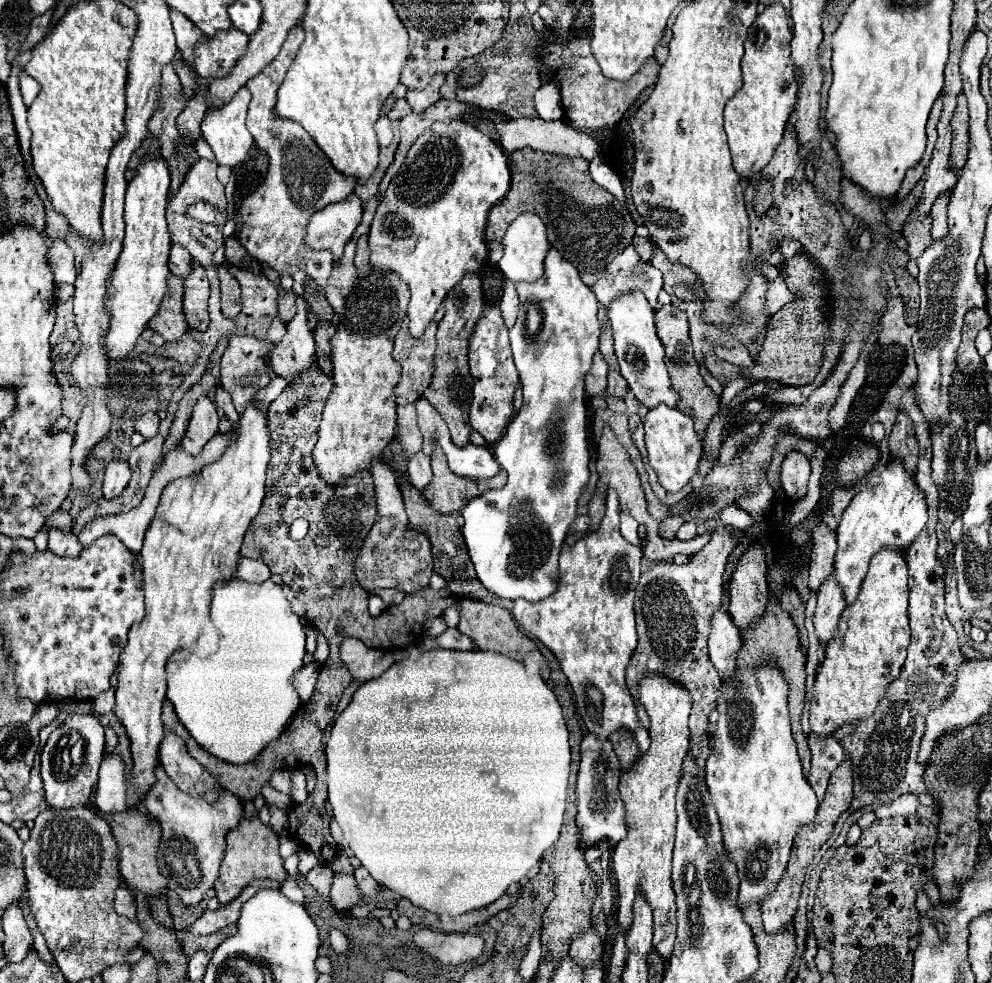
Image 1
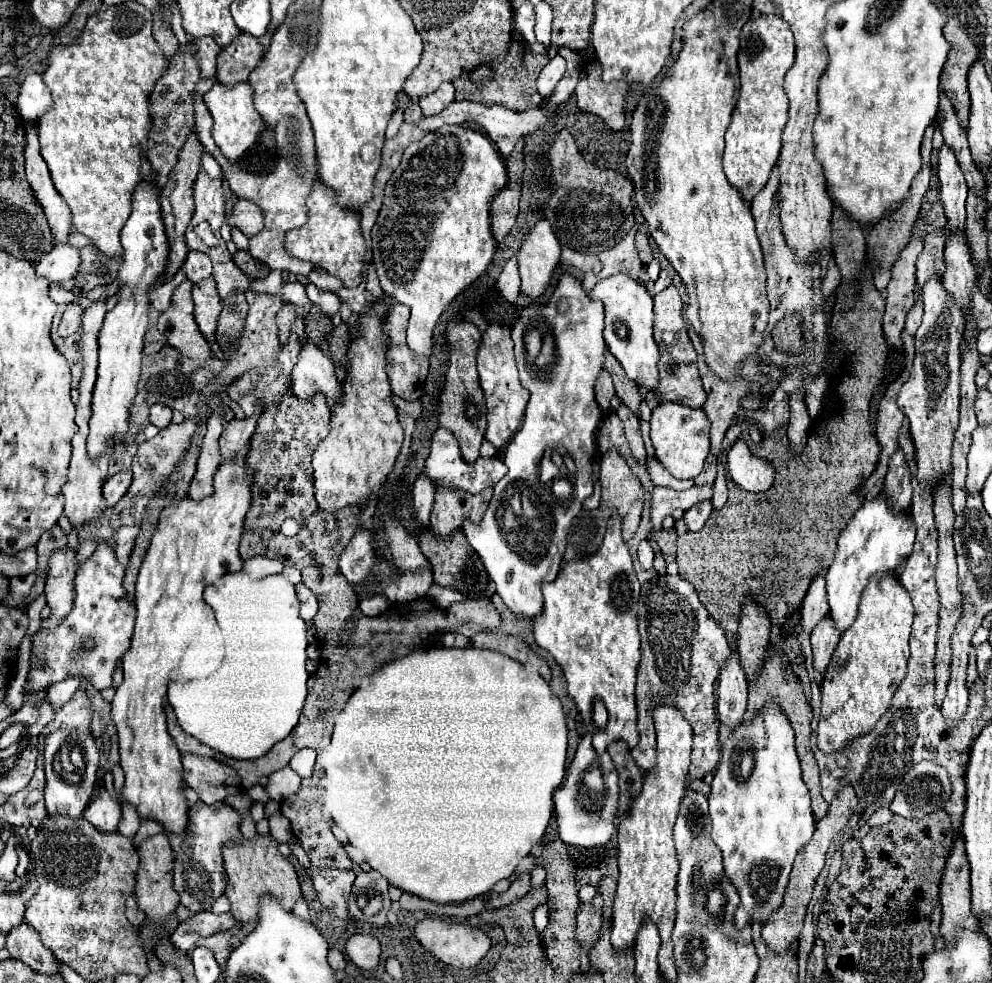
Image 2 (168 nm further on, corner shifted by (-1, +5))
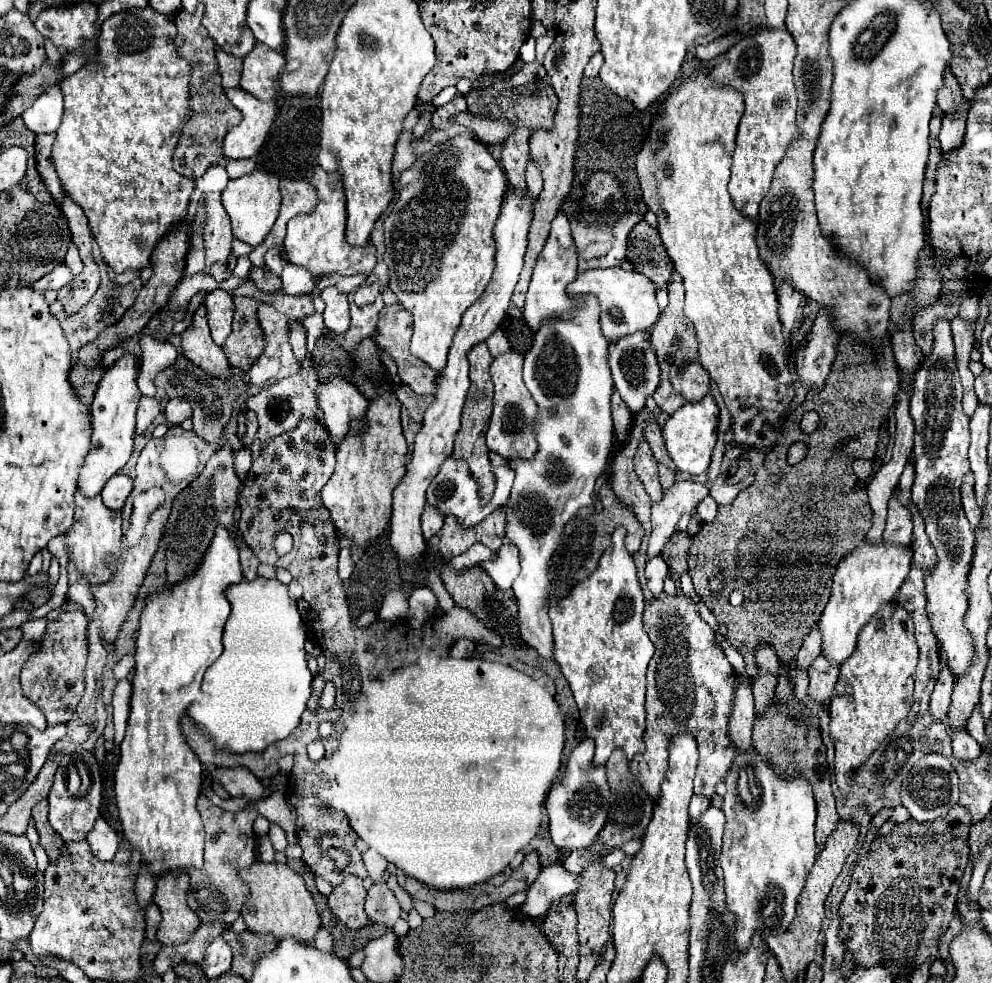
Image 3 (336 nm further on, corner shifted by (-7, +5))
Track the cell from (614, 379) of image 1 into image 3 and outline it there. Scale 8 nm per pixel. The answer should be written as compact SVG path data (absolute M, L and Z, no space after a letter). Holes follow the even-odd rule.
M641 440L639 448L635 452L635 472L637 472L639 480L643 482L651 500L657 502L663 496L663 492L661 492L661 484L657 478L657 460L653 458L653 452L651 452L647 440Z

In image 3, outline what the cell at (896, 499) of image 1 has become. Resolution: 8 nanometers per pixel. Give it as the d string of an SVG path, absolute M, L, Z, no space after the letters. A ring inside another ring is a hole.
M863 540L851 554L847 554L833 576L831 598L823 610L819 628L823 634L823 654L827 654L837 666L847 660L857 644L857 632L861 626L881 608L881 604L895 600L895 594L909 574L913 550L909 546L895 546L887 542Z

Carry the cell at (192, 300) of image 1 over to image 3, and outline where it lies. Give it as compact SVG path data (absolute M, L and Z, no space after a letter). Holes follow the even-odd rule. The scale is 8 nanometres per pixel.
M213 290L205 296L205 308L207 308L211 336L221 346L225 338L231 334L231 320L235 312L233 298L225 290Z

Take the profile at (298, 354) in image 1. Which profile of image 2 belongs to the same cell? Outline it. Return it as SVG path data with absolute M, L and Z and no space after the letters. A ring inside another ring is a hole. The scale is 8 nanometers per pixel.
M315 344L301 346L291 376L291 390L299 400L309 400L315 392L321 392L327 398L329 408L333 408L337 400L343 398L343 388L337 382L333 362Z

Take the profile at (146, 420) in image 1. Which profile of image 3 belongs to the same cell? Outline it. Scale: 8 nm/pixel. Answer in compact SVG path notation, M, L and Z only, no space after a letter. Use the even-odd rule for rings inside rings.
M179 398L169 400L167 406L165 406L165 416L167 416L167 422L169 422L169 424L177 426L177 424L181 424L185 418L191 416L191 404L189 404L187 400L179 400Z

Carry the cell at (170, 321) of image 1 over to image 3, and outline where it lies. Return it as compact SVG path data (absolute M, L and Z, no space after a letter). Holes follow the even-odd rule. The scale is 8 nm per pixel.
M201 304L197 312L191 318L191 324L181 334L181 348L185 358L189 358L195 366L199 366L205 372L211 372L213 376L227 378L229 376L229 360L221 346L217 346L211 340L205 306Z

